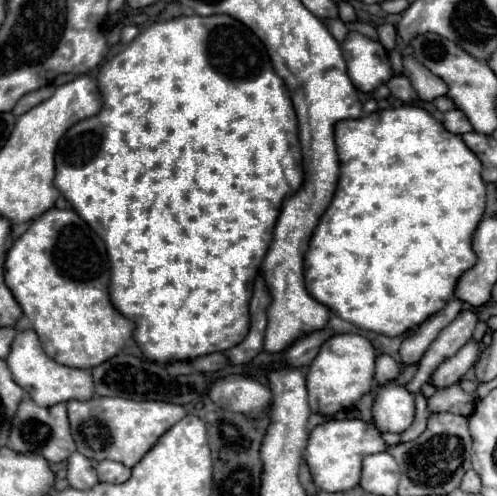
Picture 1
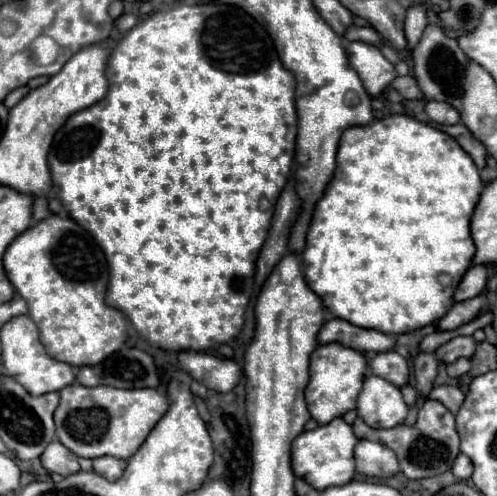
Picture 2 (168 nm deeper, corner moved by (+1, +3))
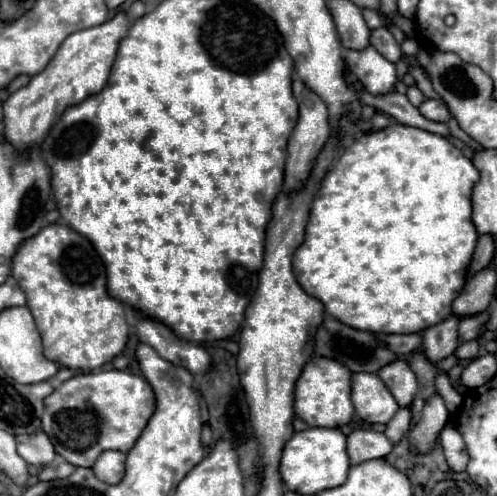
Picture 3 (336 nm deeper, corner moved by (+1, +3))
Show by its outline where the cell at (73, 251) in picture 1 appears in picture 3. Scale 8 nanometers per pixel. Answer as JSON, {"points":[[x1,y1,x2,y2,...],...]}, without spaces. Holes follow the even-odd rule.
{"points":[[51,223,17,247,11,267,13,279,17,281,17,285,21,285,21,289,27,295,27,307,33,313,37,329,43,337,43,353,47,359,69,369,87,373,103,367,125,349,129,331,125,319,125,305,109,297,105,289,105,265,101,257,95,253,93,245,89,245,87,237,81,237,77,231,69,229,69,225]]}

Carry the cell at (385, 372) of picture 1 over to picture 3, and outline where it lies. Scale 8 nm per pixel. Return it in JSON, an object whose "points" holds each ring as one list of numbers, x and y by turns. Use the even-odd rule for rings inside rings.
{"points":[[403,357,393,361,393,365,381,367,377,371,377,375,385,381,387,389,393,393,395,401,401,407,411,405,411,401,415,397,415,391,417,391,417,379,415,379,415,373,409,369,409,365]]}

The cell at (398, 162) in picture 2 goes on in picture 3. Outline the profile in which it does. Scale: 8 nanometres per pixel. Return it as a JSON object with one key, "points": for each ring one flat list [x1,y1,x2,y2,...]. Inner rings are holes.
{"points":[[393,125,385,127,373,133,365,133,359,139,355,139,349,147,343,149,337,167,333,167,313,199,309,223,305,229,305,241,293,255,293,271,299,281,299,285,311,295,317,297,329,315,333,315,337,321,353,327,363,329,371,333,419,333,431,325,437,325,445,321,445,317,451,315,451,303,461,291,465,279,467,279,467,267,473,257,473,249,477,245,477,231,471,221,471,193,473,185,479,181,479,171,473,167,471,159,463,155,461,149,457,149,453,143,449,143,445,137,417,129,407,125]]}

